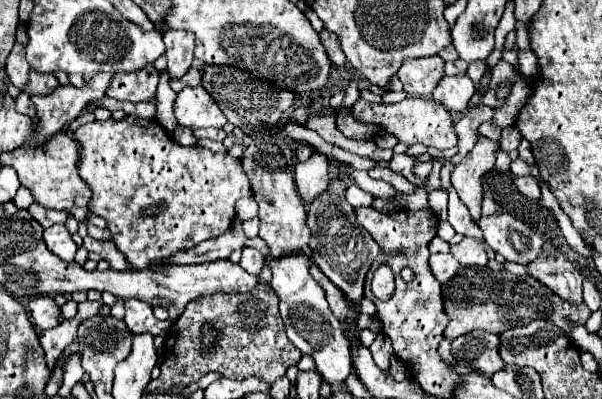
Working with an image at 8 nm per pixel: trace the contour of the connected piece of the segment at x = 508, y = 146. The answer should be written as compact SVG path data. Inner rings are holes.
M506 127L504 131L502 131L502 139L500 139L500 149L502 151L506 151L506 153L510 153L510 151L514 151L514 149L518 149L518 145L520 145L520 133L516 131L516 127Z

